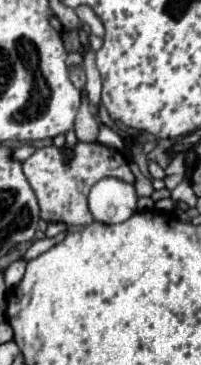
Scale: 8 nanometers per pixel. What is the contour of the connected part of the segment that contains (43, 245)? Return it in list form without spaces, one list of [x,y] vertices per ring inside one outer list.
[[[44,237],[44,239],[40,239],[40,241],[36,241],[36,243],[32,243],[32,245],[30,245],[30,249],[28,249],[26,253],[24,253],[24,257],[22,257],[22,259],[28,259],[28,261],[30,261],[30,259],[34,259],[34,257],[38,257],[40,253],[44,253],[44,251],[48,251],[50,247],[54,247],[56,243],[58,243],[56,239],[46,239],[46,237]]]

